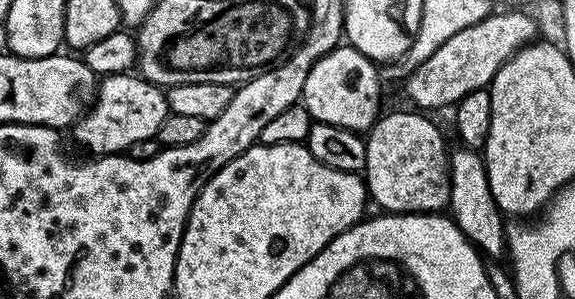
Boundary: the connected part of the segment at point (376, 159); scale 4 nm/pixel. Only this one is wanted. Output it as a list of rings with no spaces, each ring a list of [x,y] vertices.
[[[412,112],[416,114],[388,114],[377,118],[375,124],[372,125],[371,130],[367,131],[366,141],[368,147],[366,148],[366,164],[364,170],[366,171],[366,189],[370,195],[371,201],[377,202],[384,212],[391,212],[393,214],[439,214],[448,210],[448,201],[450,200],[450,172],[448,171],[448,163],[450,161],[449,147],[444,147],[444,138],[440,135],[440,130],[431,122],[431,117],[425,116],[420,112]]]

